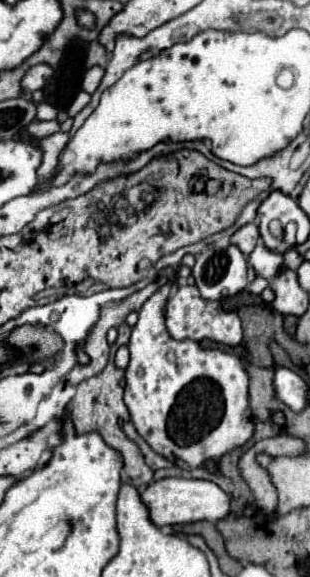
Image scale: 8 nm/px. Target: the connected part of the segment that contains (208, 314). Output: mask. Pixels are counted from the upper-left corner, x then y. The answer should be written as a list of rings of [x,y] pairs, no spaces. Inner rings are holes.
[[[180,286],[174,298],[166,304],[166,328],[172,338],[176,340],[214,340],[226,346],[235,347],[243,341],[243,327],[241,319],[234,311],[222,310],[220,302],[210,302],[200,298],[196,286]]]

